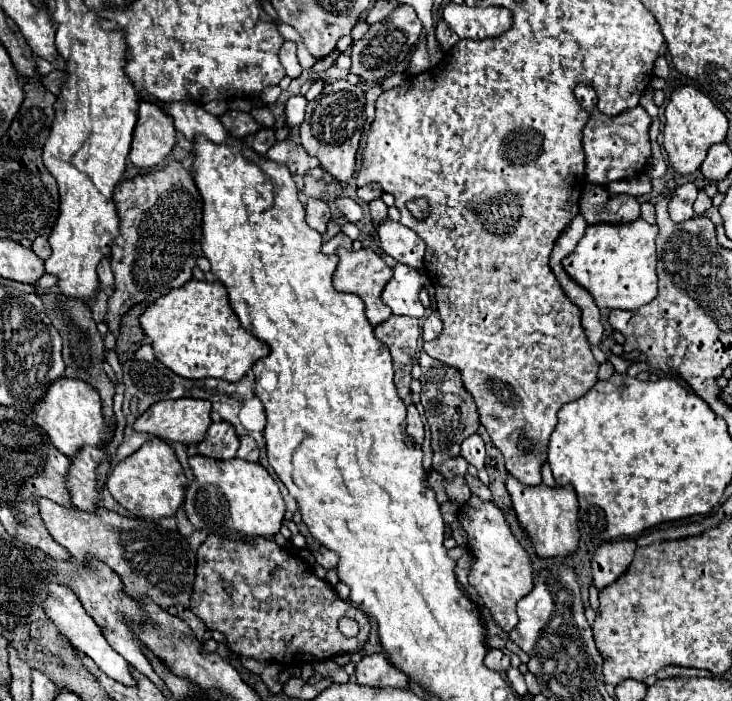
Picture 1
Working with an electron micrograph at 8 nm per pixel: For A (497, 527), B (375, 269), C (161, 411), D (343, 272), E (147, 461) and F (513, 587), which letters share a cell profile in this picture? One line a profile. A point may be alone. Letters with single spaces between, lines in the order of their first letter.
A F
B D
C
E

